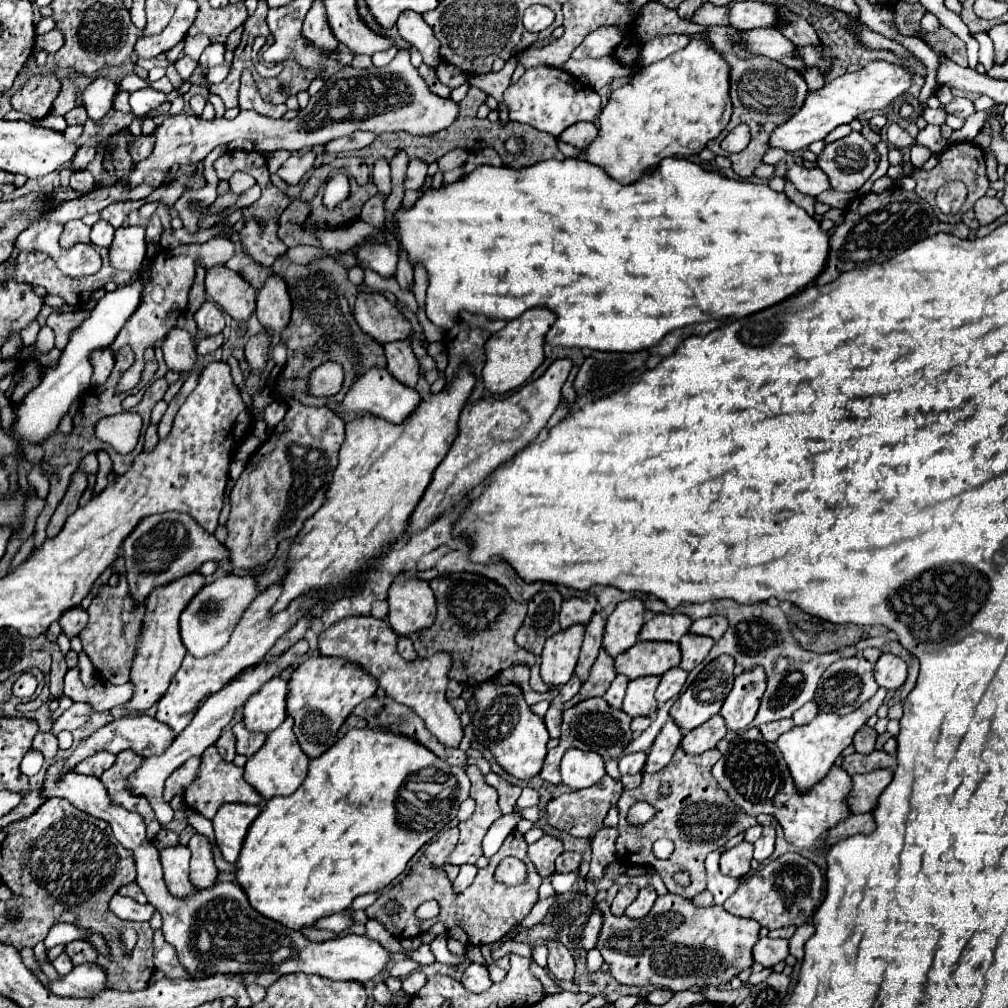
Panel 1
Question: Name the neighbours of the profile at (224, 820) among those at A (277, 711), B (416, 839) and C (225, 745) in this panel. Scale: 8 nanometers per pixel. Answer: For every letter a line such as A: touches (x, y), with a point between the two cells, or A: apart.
A: apart
B: touches (245, 834)
C: apart

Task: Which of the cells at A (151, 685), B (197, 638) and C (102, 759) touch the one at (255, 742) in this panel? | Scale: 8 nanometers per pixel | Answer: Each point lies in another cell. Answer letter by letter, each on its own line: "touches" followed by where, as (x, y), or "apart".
A: apart
B: apart
C: apart

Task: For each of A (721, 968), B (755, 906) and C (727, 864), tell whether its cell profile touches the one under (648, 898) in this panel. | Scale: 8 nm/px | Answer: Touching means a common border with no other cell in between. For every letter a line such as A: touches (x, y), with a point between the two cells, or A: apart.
A: touches (645, 916)
B: apart
C: apart

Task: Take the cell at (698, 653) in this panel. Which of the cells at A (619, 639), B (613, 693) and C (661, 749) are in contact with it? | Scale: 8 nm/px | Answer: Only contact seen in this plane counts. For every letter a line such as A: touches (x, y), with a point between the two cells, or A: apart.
A: apart
B: apart
C: apart

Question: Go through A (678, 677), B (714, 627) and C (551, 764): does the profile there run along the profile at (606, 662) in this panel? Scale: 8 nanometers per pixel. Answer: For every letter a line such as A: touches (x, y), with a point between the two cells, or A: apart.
A: apart
B: apart
C: touches (582, 701)

